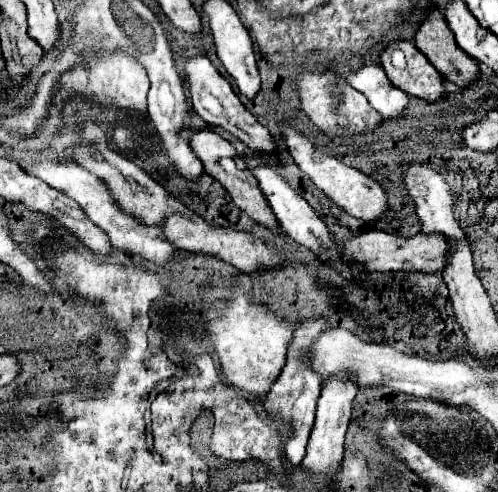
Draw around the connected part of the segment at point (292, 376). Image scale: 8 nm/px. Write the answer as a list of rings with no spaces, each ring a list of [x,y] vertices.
[[[316,318],[316,320],[306,320],[302,322],[296,332],[294,338],[288,346],[288,356],[286,356],[286,366],[282,368],[280,376],[276,378],[276,382],[272,384],[270,392],[266,394],[266,410],[272,414],[280,414],[282,418],[286,418],[292,426],[292,436],[286,442],[286,458],[292,464],[300,464],[304,454],[306,454],[306,444],[308,444],[308,436],[314,424],[314,412],[316,412],[316,402],[320,396],[320,386],[322,386],[322,378],[318,372],[314,372],[314,368],[310,366],[310,350],[312,344],[316,342],[316,338],[328,328],[328,318]]]

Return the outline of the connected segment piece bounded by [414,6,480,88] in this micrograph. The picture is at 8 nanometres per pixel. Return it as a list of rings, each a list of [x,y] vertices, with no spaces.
[[[436,6],[430,8],[428,16],[424,18],[424,22],[416,28],[416,32],[414,32],[414,44],[430,60],[430,64],[442,74],[444,80],[448,80],[448,82],[452,82],[452,84],[456,84],[460,88],[468,86],[472,80],[476,80],[480,76],[476,60],[472,60],[466,52],[462,52],[458,48],[458,44],[454,42],[454,36],[450,32],[450,28],[448,28],[442,12]]]

